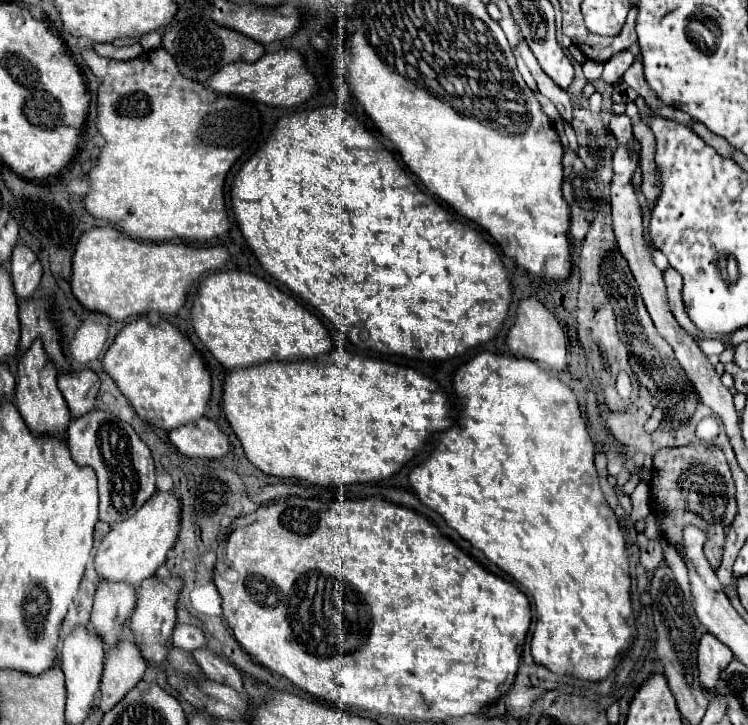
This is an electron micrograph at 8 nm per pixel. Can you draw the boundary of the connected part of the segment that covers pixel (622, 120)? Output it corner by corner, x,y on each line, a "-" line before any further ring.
612,115
610,117
610,129
612,129
612,133
614,133
618,143
624,143
624,145
632,145
634,143
632,121
628,119
628,115

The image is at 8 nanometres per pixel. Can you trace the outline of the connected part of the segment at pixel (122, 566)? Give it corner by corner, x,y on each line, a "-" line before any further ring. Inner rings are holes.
156,491
136,515
116,523
106,537
102,539
96,559
94,571
100,579
108,581
126,581
138,589
138,585
152,577
160,565
166,561
166,553
174,545
180,531
180,501
174,491

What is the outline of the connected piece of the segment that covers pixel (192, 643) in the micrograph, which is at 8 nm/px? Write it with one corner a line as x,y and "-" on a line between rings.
176,625
174,629
174,635
172,635
172,645
174,647
180,647
184,651
194,651
194,649
202,649
202,647
208,647
206,643
206,637
202,633
202,629
194,627
194,625

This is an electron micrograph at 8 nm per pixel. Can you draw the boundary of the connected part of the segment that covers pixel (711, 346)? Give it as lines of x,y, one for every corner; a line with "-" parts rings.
700,339
698,345
706,355
720,355
724,351
722,341
716,341
716,339

